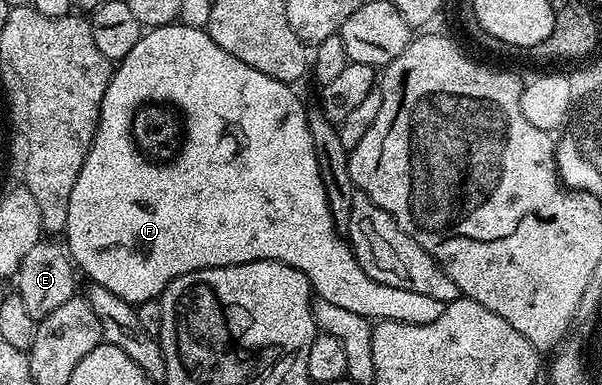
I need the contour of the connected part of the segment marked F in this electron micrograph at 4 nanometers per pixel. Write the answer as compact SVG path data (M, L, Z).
M175 22L143 31L140 42L136 42L136 46L128 50L126 57L117 61L116 67L110 73L108 90L104 94L94 141L88 150L88 158L84 158L80 178L76 178L76 186L72 186L72 198L68 198L68 222L64 233L64 244L77 271L81 275L83 272L90 284L104 286L104 290L116 294L116 298L137 306L149 300L159 299L163 290L177 276L201 268L219 268L257 260L275 260L300 270L300 274L308 278L313 295L317 299L332 302L344 310L352 310L352 314L365 316L371 322L379 320L405 324L436 322L436 318L444 314L447 304L440 302L440 298L428 298L428 294L416 294L416 290L400 290L368 278L349 243L343 239L332 222L332 214L328 210L328 198L324 198L324 182L320 182L320 166L316 166L316 150L312 150L312 134L308 130L306 121L308 108L307 105L302 105L301 98L294 91L291 85L280 82L276 78L268 78L268 74L260 74L260 70L252 70L252 66L244 66L244 62L240 62L240 58L232 58L228 50L220 50L220 46L212 42L205 28L193 28Z

